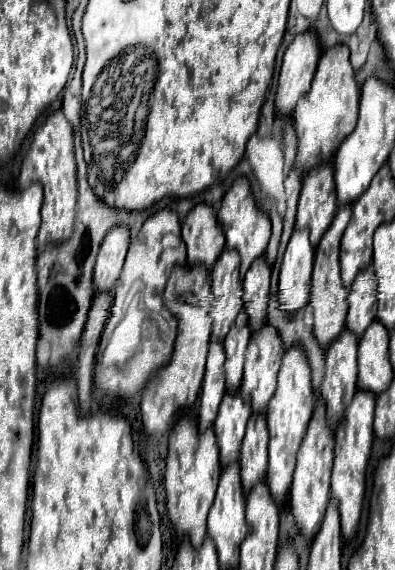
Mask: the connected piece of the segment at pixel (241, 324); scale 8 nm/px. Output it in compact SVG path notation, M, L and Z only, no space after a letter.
M242 308L242 312L236 316L234 328L226 334L224 350L226 350L226 386L230 392L240 388L242 382L242 366L244 366L244 350L250 340L250 326L248 316Z

